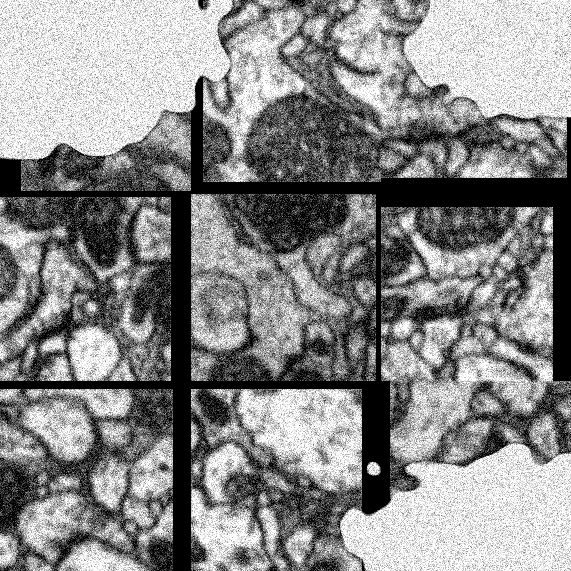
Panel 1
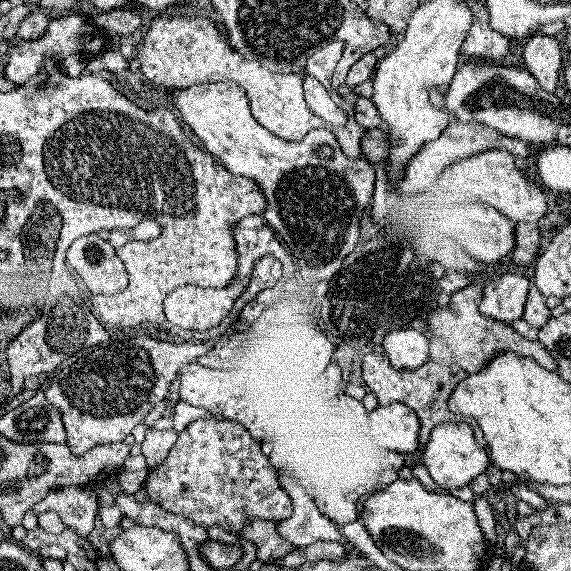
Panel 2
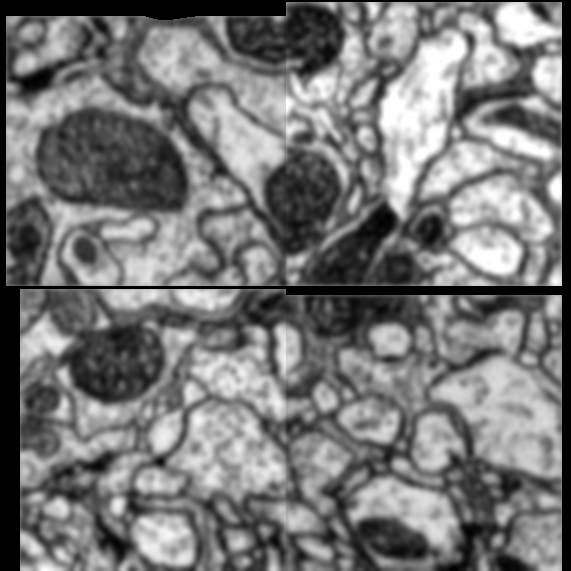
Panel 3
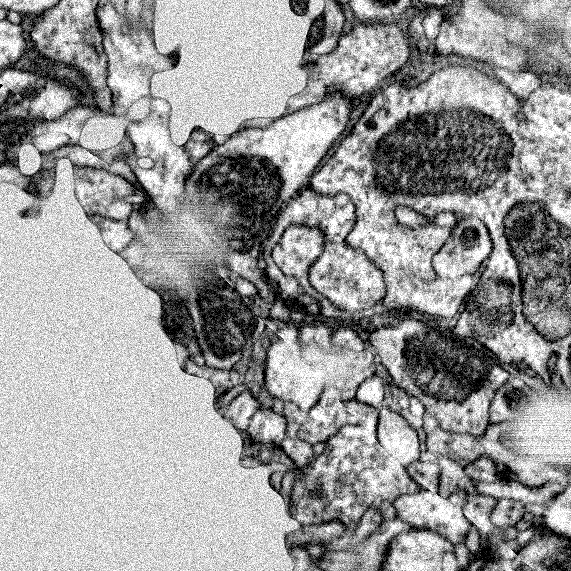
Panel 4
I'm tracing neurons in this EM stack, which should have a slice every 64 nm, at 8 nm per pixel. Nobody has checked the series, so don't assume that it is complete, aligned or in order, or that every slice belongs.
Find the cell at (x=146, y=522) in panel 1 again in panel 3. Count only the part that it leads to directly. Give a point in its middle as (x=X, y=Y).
(x=536, y=337)

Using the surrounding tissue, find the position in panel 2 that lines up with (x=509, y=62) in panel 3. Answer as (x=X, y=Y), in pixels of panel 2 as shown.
(x=506, y=42)

